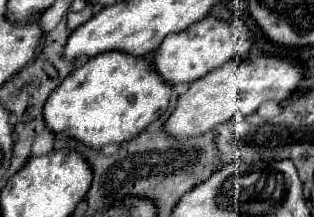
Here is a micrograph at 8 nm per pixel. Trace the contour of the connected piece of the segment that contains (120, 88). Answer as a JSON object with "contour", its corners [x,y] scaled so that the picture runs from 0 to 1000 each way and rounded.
{"contour":[[[334,235],[309,263],[290,263],[271,300],[239,309],[207,373],[162,429],[162,447],[143,475],[137,539],[156,594],[169,604],[213,604],[213,622],[252,641],[258,659],[322,687],[341,659],[392,659],[424,641],[436,613],[449,613],[475,567],[500,558],[513,530],[525,530],[545,475],[545,392],[513,382],[500,364],[500,327],[475,309],[468,263],[430,263],[398,253],[398,235]]]}

